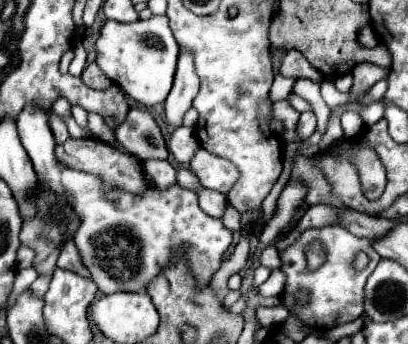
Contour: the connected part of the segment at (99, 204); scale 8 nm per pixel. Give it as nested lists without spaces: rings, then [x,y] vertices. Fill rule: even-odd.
[[[27,103],[17,115],[17,131],[39,179],[47,181],[47,187],[67,199],[79,213],[81,227],[75,233],[75,245],[101,293],[143,291],[145,283],[161,271],[175,249],[183,243],[189,245],[187,259],[199,287],[205,287],[213,273],[221,267],[221,257],[233,241],[231,231],[221,223],[221,219],[203,213],[193,191],[173,185],[167,191],[149,187],[145,195],[131,195],[123,191],[111,193],[103,187],[103,183],[99,183],[99,179],[95,179],[95,175],[83,175],[59,165],[53,155],[55,139],[49,127],[49,111],[43,111],[33,103]]]

